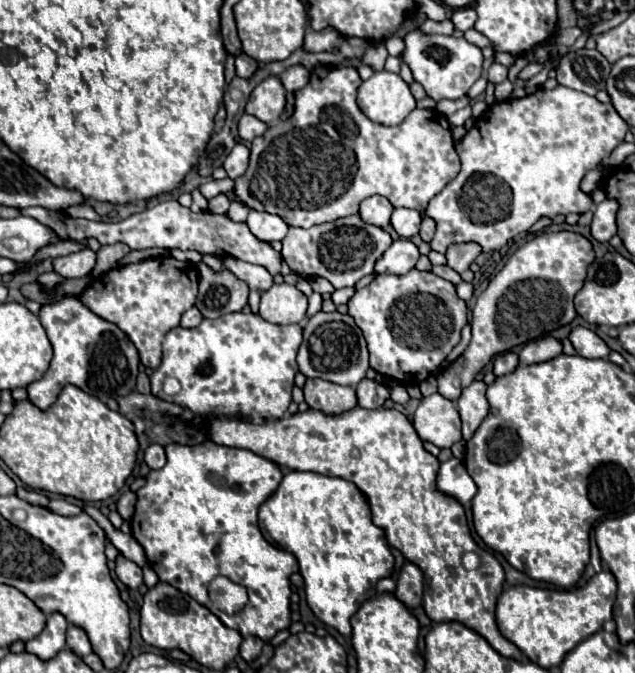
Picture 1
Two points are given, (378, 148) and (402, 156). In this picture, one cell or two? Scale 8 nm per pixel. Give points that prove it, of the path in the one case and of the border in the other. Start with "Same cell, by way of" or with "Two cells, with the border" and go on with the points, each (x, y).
Same cell, by way of (390, 152)

